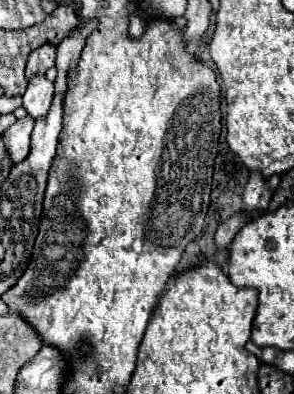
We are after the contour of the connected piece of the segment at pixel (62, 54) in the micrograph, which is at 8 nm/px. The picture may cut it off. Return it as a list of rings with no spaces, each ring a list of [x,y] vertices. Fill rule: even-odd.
[[[90,19],[82,25],[78,25],[74,29],[74,33],[64,39],[60,45],[58,45],[58,51],[56,51],[56,69],[58,69],[58,77],[54,81],[54,89],[56,93],[60,93],[62,97],[66,95],[68,91],[68,75],[72,69],[78,67],[78,61],[80,61],[80,53],[86,45],[86,39],[96,31],[98,27],[98,21],[96,19]]]

